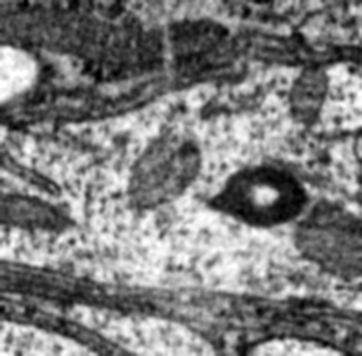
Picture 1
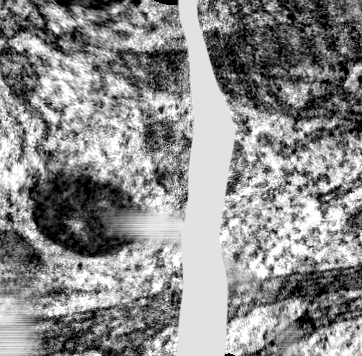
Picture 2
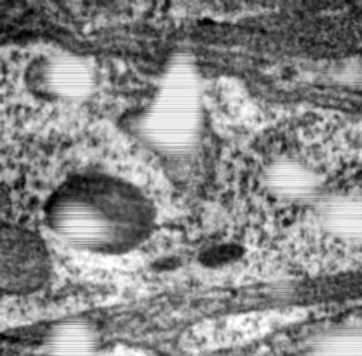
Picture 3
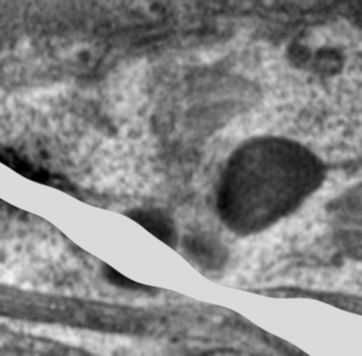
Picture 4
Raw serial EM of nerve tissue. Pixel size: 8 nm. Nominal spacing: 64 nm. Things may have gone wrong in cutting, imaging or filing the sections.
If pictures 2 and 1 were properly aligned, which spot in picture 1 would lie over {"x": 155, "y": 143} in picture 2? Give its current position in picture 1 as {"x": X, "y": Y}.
{"x": 203, "y": 137}

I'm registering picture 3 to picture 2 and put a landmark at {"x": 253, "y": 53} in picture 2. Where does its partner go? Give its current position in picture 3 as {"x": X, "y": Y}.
{"x": 235, "y": 41}

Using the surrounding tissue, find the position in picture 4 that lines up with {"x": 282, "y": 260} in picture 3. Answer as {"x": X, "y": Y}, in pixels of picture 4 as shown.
{"x": 72, "y": 274}

